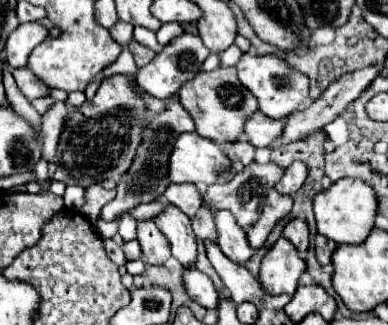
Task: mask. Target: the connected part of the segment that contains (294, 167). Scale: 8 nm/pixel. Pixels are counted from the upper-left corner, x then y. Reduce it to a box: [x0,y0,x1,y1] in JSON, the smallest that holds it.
[274,162,308,196]

